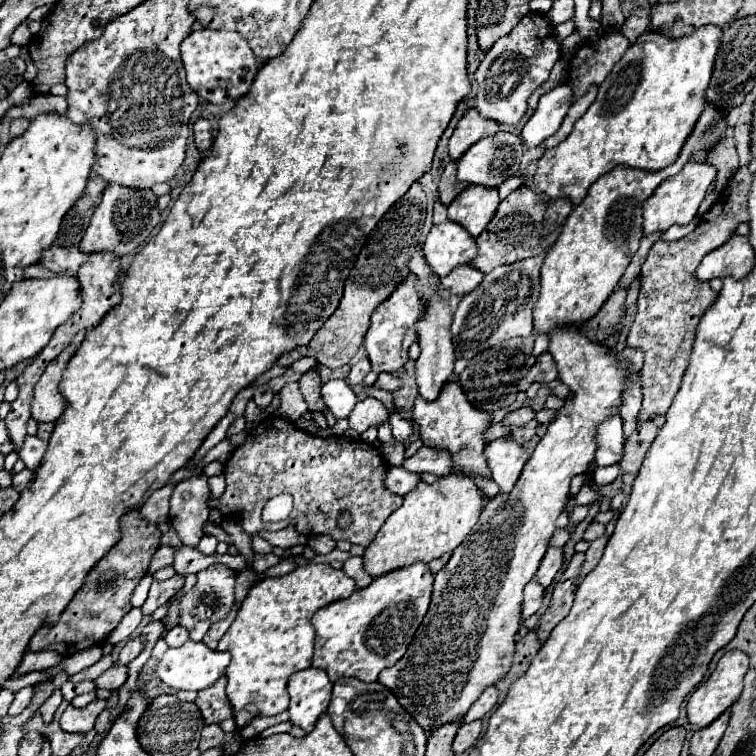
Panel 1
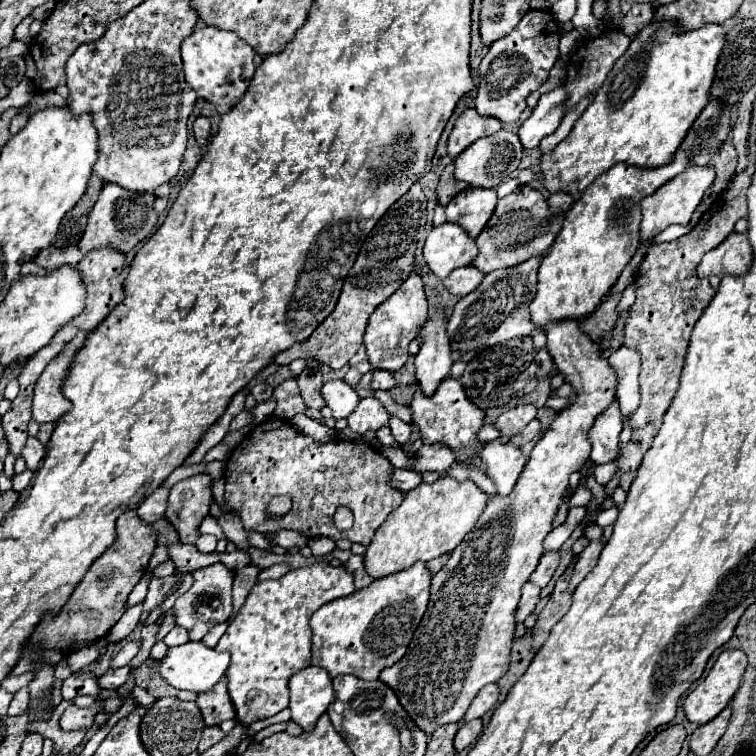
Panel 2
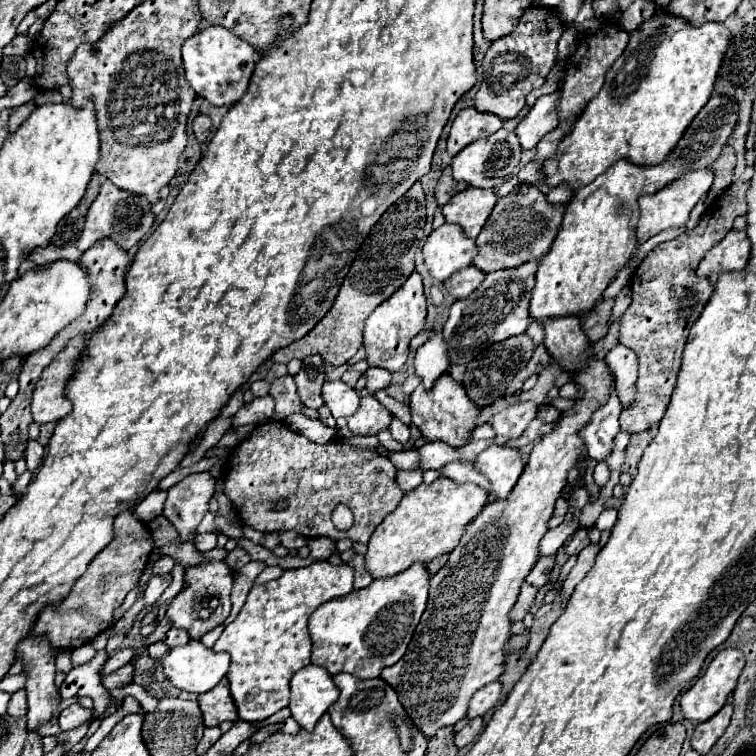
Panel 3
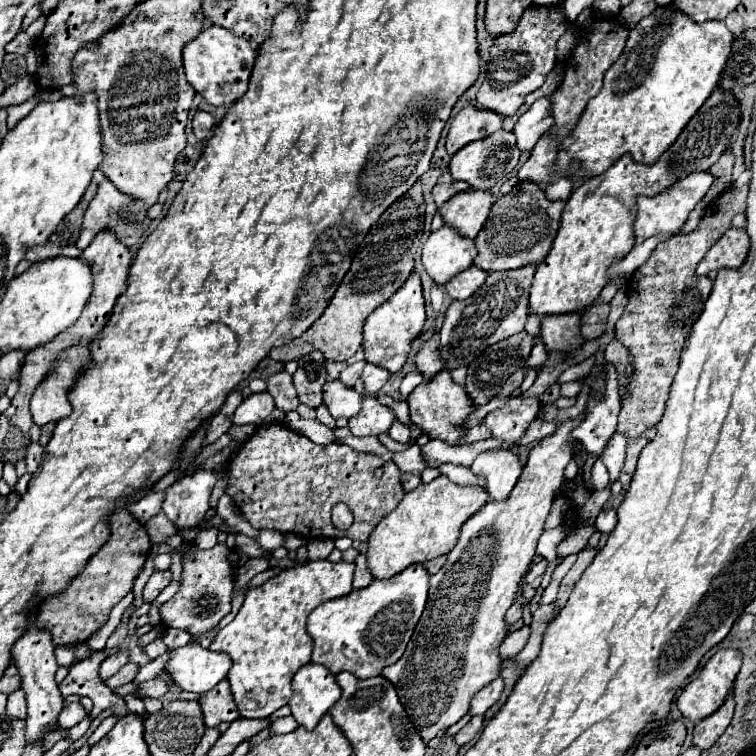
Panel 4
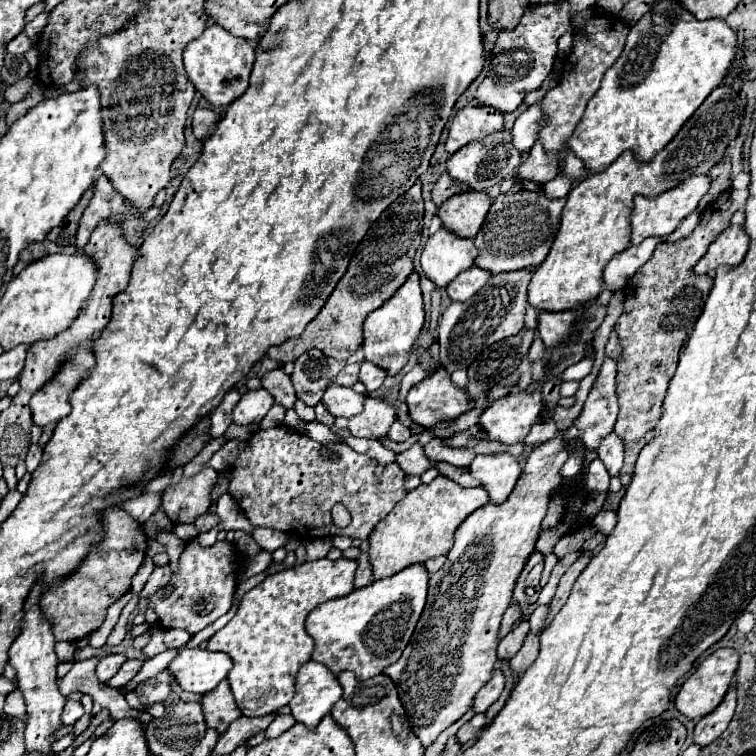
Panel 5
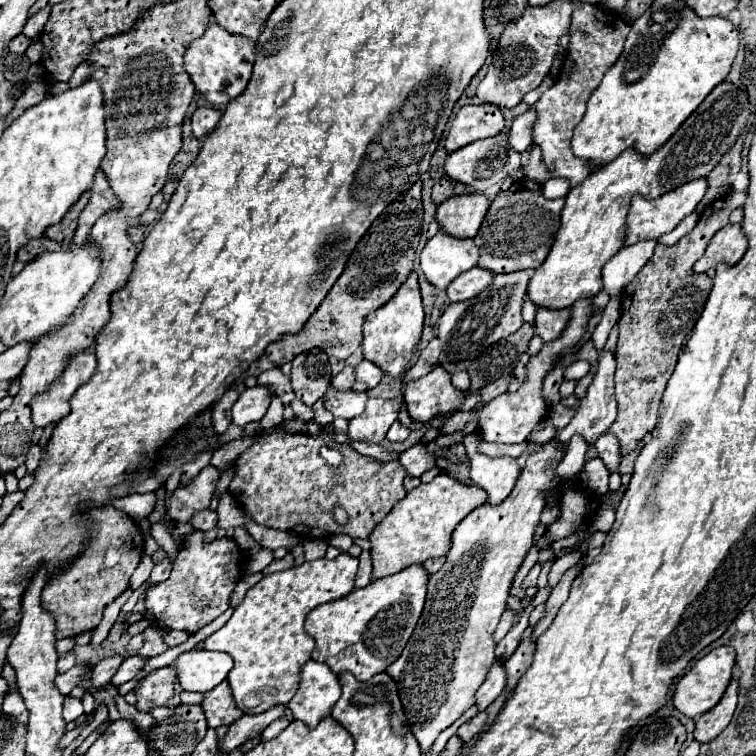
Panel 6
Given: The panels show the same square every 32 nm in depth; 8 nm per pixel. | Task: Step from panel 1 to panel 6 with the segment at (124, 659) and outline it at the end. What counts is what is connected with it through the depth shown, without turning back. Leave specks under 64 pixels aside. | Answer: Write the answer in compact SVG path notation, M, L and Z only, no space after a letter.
M120 654L100 660L100 662L94 666L94 672L92 672L94 686L96 686L96 688L106 686L106 684L110 682L110 678L116 674L116 670L120 668L120 664L122 664L122 662L124 662L124 656L120 656Z

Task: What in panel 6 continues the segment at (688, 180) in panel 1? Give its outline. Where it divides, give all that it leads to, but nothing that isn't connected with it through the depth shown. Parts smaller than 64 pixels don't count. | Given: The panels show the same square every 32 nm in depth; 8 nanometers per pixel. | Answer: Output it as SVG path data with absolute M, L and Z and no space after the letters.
M696 178L692 182L686 182L674 190L670 190L668 194L662 194L654 200L646 200L642 196L634 196L632 198L632 206L628 212L628 230L626 230L626 246L636 244L638 240L644 238L658 238L666 232L672 232L680 220L684 220L688 214L694 212L696 204L702 200L702 196L708 190L708 180L706 178Z

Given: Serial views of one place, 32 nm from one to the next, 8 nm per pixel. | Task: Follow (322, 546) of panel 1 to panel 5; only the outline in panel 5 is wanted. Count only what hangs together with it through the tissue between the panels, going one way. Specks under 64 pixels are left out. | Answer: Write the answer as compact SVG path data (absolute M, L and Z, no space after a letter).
M316 538L306 542L306 550L308 550L308 560L316 560L316 558L326 558L326 554L332 548L332 540L330 538Z

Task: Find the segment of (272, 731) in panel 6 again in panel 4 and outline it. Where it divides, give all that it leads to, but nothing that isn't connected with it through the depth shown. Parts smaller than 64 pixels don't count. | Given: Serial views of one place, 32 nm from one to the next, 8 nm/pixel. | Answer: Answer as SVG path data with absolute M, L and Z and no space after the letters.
M286 716L286 718L280 718L280 720L276 720L272 726L270 726L270 732L272 734L282 734L282 732L292 732L292 730L296 730L298 726L296 726L296 720L292 718L292 716Z

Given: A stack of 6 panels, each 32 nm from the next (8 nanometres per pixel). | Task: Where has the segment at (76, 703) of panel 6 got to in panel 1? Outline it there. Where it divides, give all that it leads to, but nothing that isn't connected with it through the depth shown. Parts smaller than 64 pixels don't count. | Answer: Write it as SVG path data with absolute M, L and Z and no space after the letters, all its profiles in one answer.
M94 700L86 708L74 708L72 704L64 710L60 716L60 728L64 732L90 732L94 728L94 722L98 714L106 708L106 700Z

